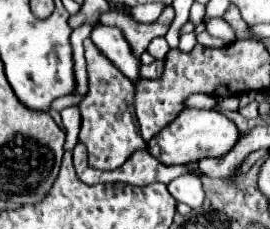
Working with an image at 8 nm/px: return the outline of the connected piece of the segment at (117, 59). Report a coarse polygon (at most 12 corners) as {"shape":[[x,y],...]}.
{"shape":[[97,23],[91,41],[125,73],[139,79],[139,59],[117,27]]}

